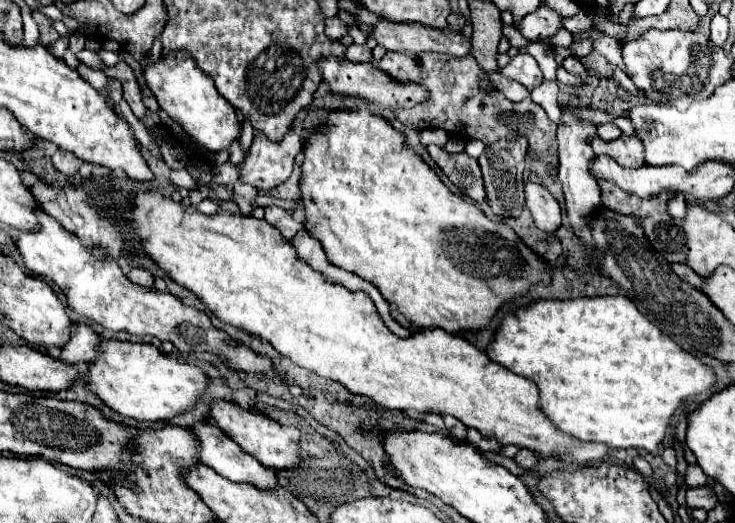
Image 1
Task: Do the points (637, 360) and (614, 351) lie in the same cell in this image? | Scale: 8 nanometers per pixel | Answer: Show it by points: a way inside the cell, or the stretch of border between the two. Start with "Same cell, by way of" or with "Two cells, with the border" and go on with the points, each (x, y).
Same cell, by way of (625, 355)

